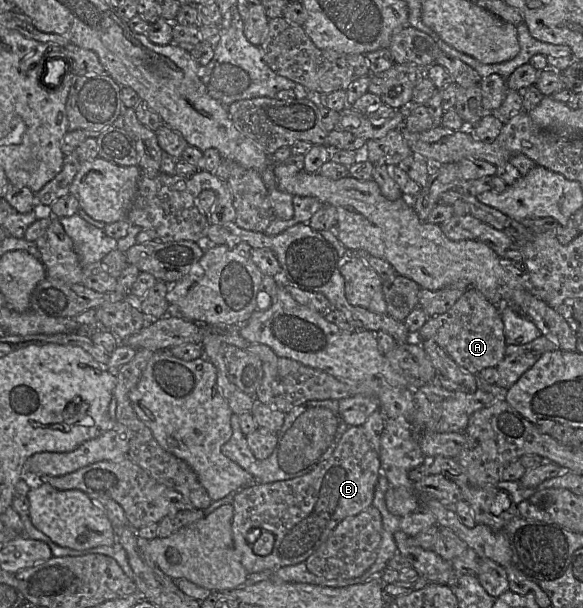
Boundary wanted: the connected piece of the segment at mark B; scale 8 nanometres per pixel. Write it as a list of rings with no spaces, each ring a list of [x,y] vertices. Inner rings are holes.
[[[351,426],[341,436],[333,453],[310,473],[290,480],[244,487],[233,495],[232,536],[234,550],[248,574],[274,571],[277,568],[305,562],[326,542],[337,525],[372,506],[375,487],[381,475],[381,462],[364,434],[362,426]],[[261,529],[275,537],[274,548],[269,555],[256,555],[247,541],[248,533]]]

